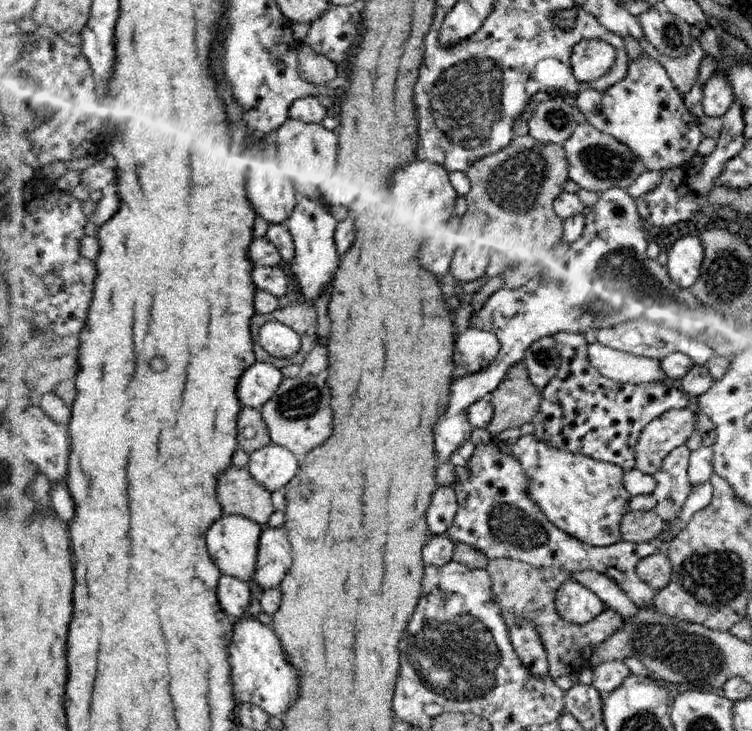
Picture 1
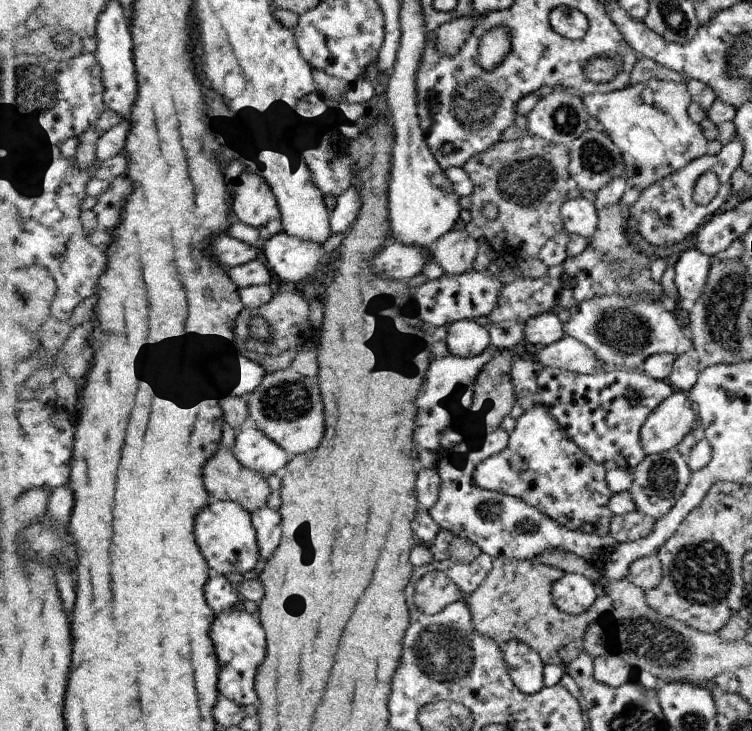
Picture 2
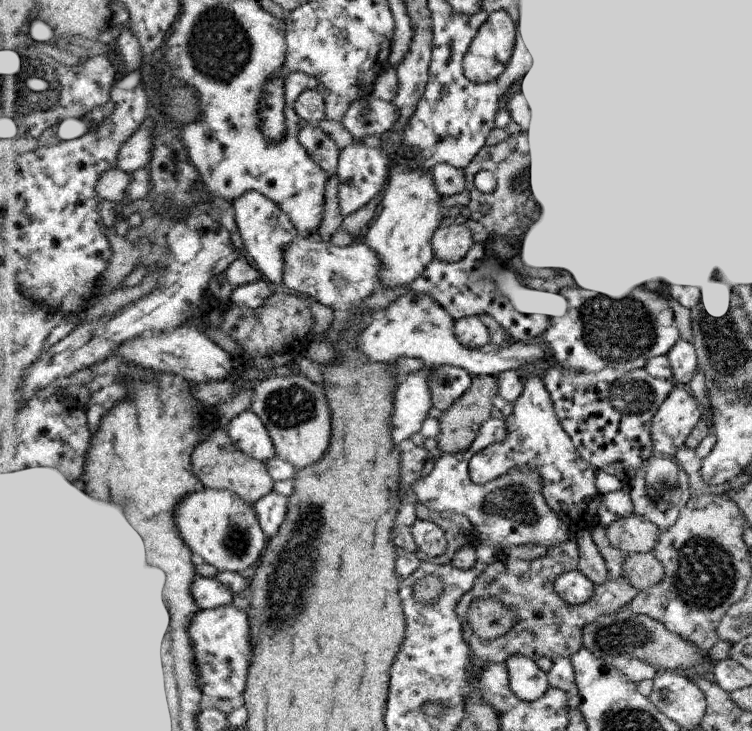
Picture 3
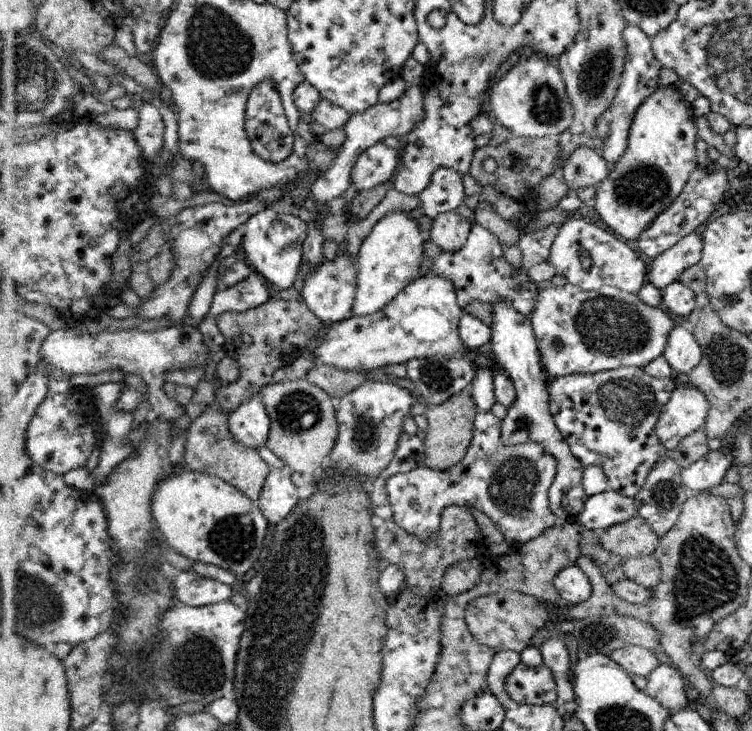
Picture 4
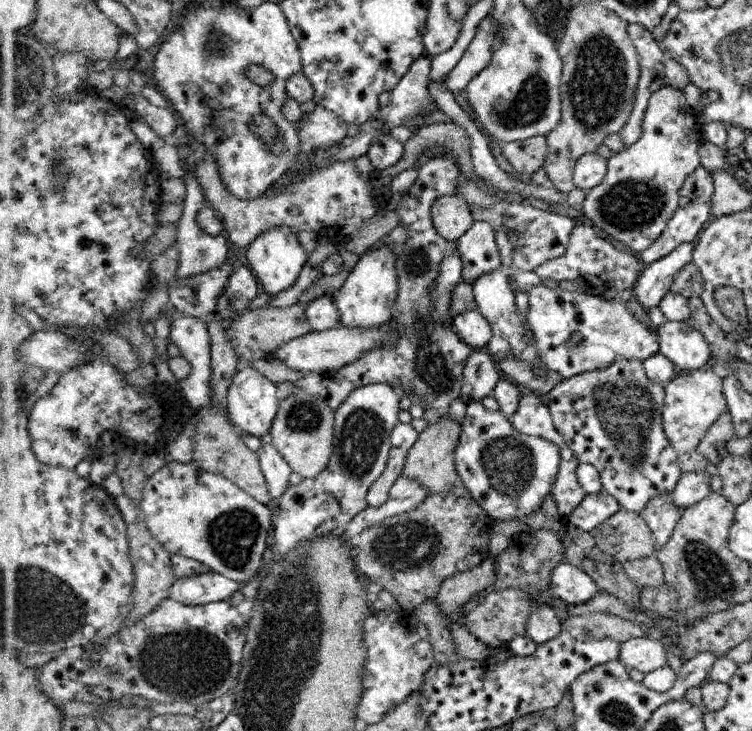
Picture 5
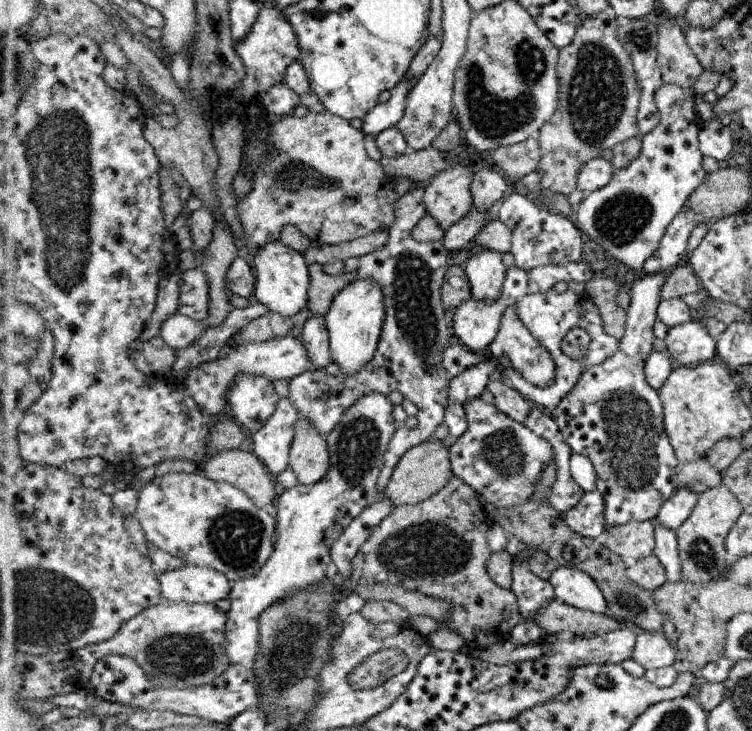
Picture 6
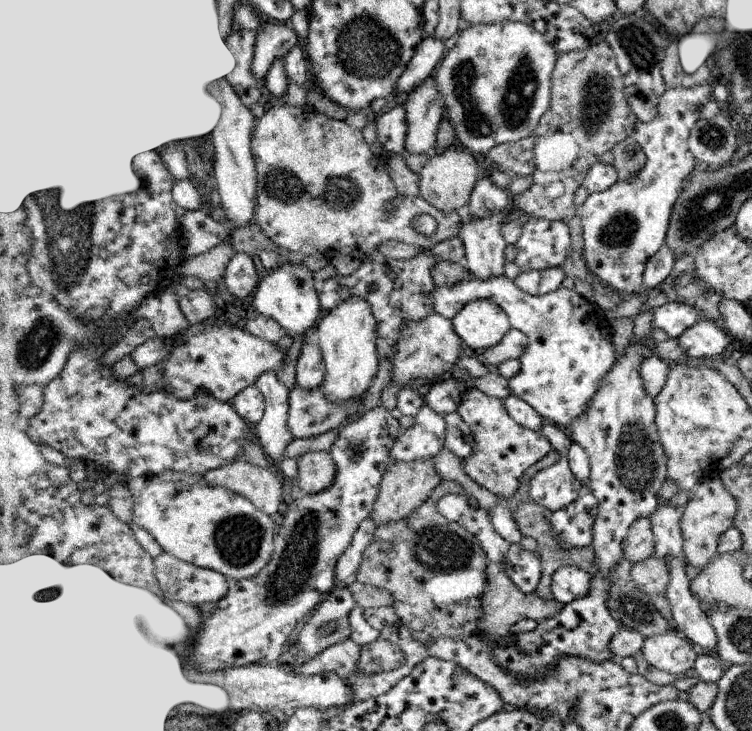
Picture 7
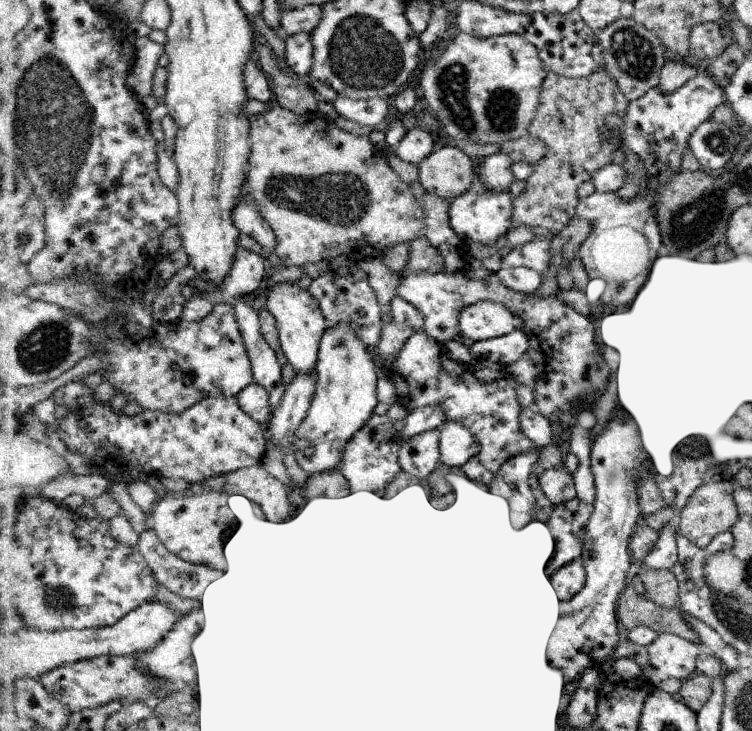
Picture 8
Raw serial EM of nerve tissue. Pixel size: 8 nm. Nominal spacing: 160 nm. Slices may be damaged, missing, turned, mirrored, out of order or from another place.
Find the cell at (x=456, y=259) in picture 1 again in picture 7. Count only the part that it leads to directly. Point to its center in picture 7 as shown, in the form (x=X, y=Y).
(x=448, y=181)

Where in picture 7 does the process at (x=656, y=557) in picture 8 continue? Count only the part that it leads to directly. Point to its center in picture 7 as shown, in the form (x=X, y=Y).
(x=666, y=521)

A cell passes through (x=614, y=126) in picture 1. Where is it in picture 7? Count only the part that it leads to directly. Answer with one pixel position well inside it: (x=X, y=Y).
(x=623, y=228)

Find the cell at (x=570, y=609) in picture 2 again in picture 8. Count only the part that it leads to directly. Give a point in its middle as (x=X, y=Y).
(x=569, y=580)

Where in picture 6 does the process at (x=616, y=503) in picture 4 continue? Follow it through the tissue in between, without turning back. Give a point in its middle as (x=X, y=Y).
(x=589, y=518)

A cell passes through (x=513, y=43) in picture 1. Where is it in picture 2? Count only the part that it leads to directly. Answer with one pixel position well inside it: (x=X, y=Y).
(x=459, y=103)

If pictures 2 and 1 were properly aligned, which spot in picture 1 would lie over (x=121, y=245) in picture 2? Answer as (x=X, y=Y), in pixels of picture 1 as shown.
(x=129, y=248)

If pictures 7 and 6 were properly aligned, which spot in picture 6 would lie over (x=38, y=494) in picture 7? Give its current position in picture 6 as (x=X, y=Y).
(x=38, y=494)

